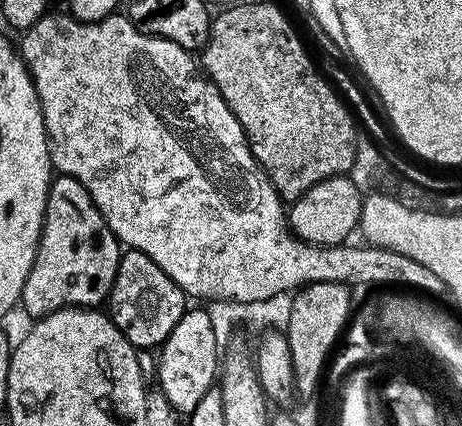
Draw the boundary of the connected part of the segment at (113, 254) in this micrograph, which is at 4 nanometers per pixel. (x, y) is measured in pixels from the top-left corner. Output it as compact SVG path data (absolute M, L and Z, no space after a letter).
M58 176L49 187L41 242L27 283L23 283L20 308L40 319L57 309L100 306L109 296L122 254L117 236L107 227L91 195L75 178Z

